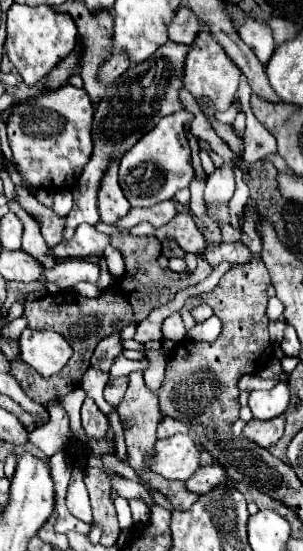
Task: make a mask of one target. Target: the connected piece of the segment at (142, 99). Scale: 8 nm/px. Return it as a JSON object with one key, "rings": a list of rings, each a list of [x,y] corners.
{"rings":[[[169,40],[151,58],[147,58],[141,64],[133,64],[125,74],[121,74],[115,82],[111,82],[105,98],[95,106],[95,118],[93,118],[95,150],[73,190],[75,202],[71,212],[67,214],[65,240],[69,240],[75,234],[75,228],[81,222],[87,222],[93,226],[99,222],[95,194],[99,190],[103,170],[107,170],[107,162],[111,160],[111,156],[119,154],[121,158],[127,148],[131,148],[145,132],[149,132],[159,122],[159,118],[183,110],[179,90],[183,88],[183,68],[185,68],[185,56],[189,50],[191,46]]]}

